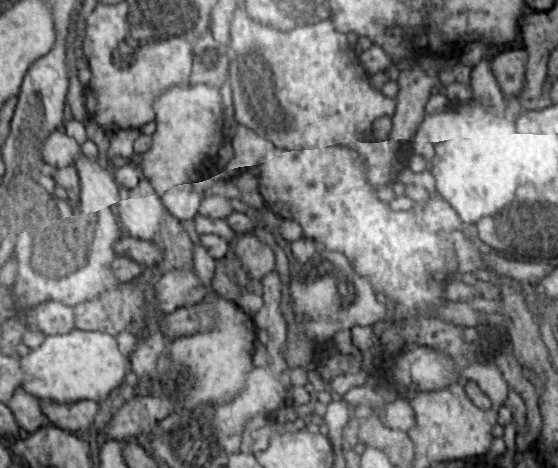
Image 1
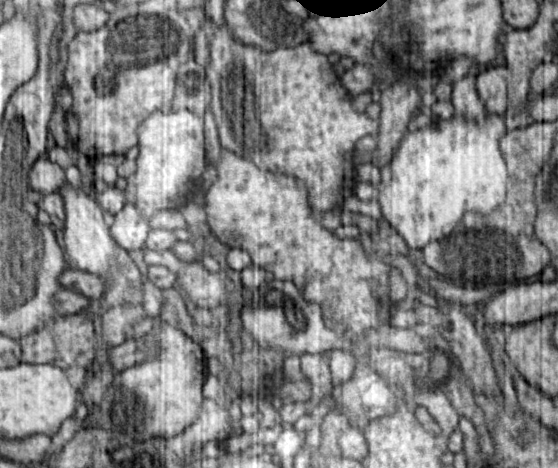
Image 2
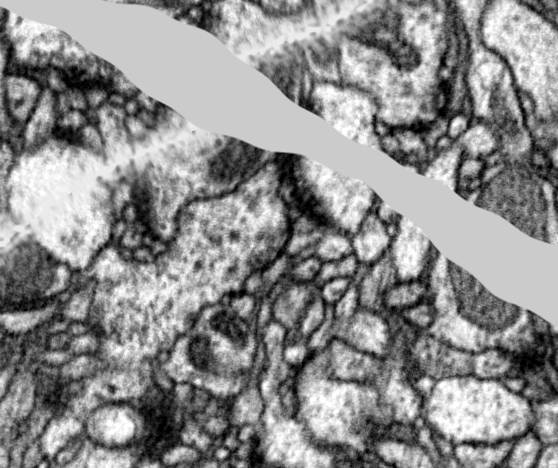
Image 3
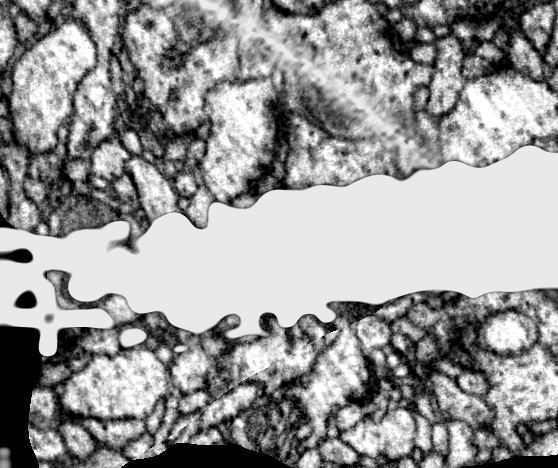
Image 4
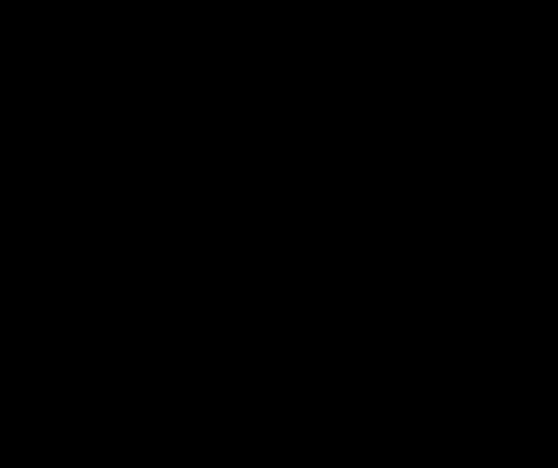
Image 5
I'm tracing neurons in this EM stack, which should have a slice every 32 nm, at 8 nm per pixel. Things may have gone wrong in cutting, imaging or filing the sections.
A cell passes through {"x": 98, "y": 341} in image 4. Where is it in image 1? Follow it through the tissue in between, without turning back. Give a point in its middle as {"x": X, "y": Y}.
{"x": 55, "y": 319}

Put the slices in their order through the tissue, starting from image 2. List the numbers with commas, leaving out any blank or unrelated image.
2, 1, 3, 4

